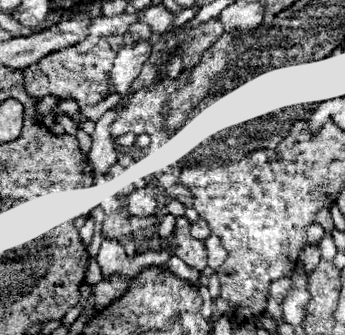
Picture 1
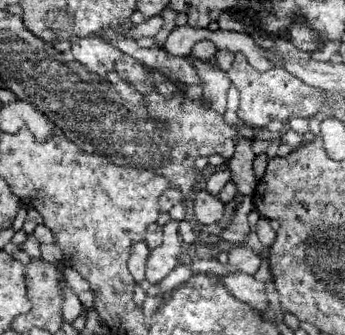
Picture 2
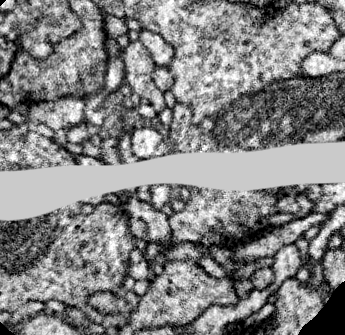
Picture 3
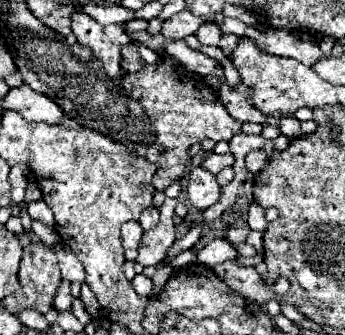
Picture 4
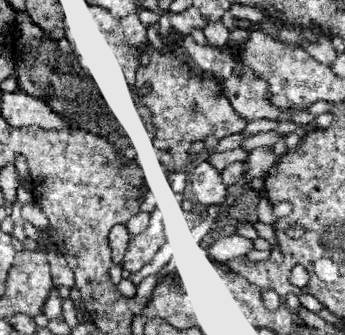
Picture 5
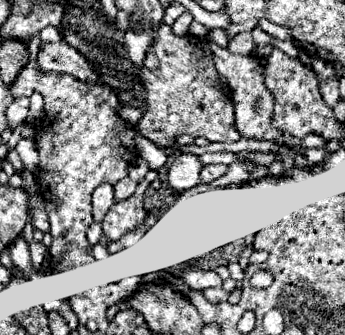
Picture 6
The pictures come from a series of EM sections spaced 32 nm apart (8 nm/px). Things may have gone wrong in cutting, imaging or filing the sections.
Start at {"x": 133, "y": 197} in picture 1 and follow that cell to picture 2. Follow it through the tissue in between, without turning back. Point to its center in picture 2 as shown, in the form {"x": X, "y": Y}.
{"x": 209, "y": 210}

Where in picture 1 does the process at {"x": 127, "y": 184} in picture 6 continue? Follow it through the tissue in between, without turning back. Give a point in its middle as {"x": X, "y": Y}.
{"x": 199, "y": 231}

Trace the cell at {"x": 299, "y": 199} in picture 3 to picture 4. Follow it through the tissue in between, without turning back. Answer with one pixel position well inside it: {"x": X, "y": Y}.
{"x": 132, "y": 62}

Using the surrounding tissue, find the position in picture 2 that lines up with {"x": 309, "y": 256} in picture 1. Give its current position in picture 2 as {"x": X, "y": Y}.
{"x": 50, "y": 253}

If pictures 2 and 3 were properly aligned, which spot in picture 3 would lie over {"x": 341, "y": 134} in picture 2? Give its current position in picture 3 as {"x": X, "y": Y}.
{"x": 107, "y": 310}

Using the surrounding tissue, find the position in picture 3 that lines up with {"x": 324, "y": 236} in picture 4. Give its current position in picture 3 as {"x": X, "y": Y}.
{"x": 35, "y": 242}

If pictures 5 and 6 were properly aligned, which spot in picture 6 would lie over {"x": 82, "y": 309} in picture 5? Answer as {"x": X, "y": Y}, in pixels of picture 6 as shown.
{"x": 49, "y": 260}

